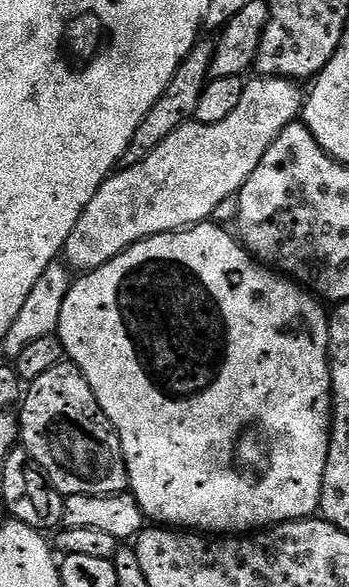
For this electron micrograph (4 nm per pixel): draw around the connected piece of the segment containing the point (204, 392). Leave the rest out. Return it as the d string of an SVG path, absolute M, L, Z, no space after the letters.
M211 221L198 223L196 226L182 231L167 231L161 235L138 241L133 247L127 247L122 254L114 257L106 265L96 268L95 271L81 274L73 282L72 288L66 293L66 301L62 301L62 317L60 318L60 330L58 332L64 346L65 356L75 363L77 369L84 374L101 411L112 422L113 429L120 434L124 464L128 470L130 493L138 501L138 505L143 509L145 516L156 525L167 525L172 529L191 529L196 533L211 533L216 537L236 537L241 533L256 533L259 527L272 529L279 524L290 523L294 519L313 518L320 511L326 461L328 460L328 450L332 441L332 365L328 357L329 312L326 310L325 304L311 291L253 259L242 246L241 240L233 232L232 236L228 231L231 230Z

